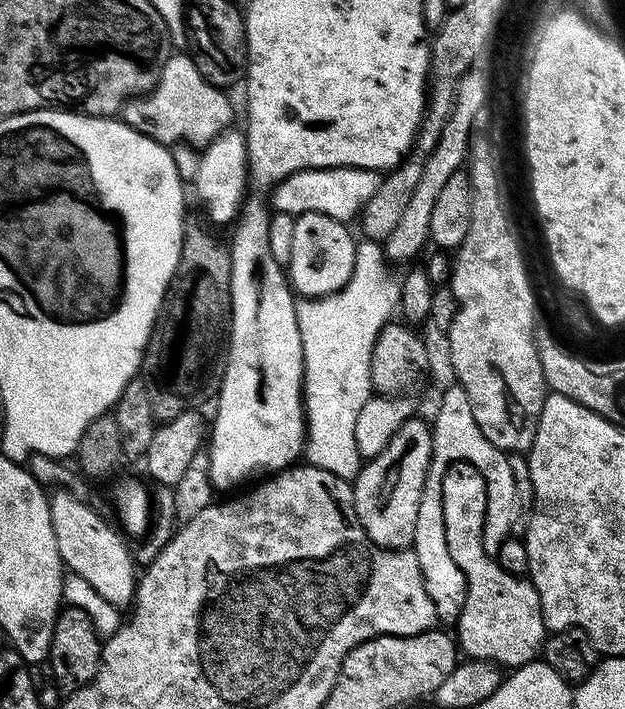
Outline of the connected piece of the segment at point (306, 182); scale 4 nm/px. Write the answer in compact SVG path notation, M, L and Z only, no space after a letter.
M307 168L290 174L275 185L270 204L276 212L290 212L295 217L313 212L326 214L335 220L352 222L363 212L370 198L374 198L381 179L381 173L365 168Z

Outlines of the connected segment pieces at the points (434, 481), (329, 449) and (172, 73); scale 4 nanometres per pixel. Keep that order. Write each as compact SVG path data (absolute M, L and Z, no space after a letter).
M459 386L451 387L445 390L444 397L440 400L440 409L436 412L436 424L434 420L431 425L432 461L428 467L429 476L426 478L422 502L418 506L418 522L414 525L414 538L410 550L418 558L418 566L422 566L422 578L426 582L426 594L430 594L430 600L434 602L437 617L441 621L455 622L460 619L460 611L464 605L464 595L468 589L468 583L460 575L454 558L450 558L450 550L446 550L446 518L442 518L442 478L452 464L474 465L484 475L488 483L488 509L486 510L484 527L489 533L504 532L500 534L508 534L512 531L514 509L516 507L516 483L514 482L514 474L510 474L508 456L496 449L488 441L486 434L482 434L482 430L478 430L478 422L474 422L474 410L470 406L466 390Z
M360 242L356 246L354 274L342 290L332 296L304 298L297 303L296 317L302 338L304 355L304 419L306 421L306 443L303 455L307 463L322 470L330 470L338 478L355 481L362 467L362 457L358 454L358 442L354 440L354 422L358 410L366 406L373 395L370 366L374 342L384 324L389 323L393 306L400 303L400 280L388 273L390 267L384 249L376 242Z
M188 54L169 55L152 91L124 101L118 116L134 130L146 134L159 144L193 144L203 150L213 140L233 127L232 104L221 89L215 88L198 70L195 59Z

